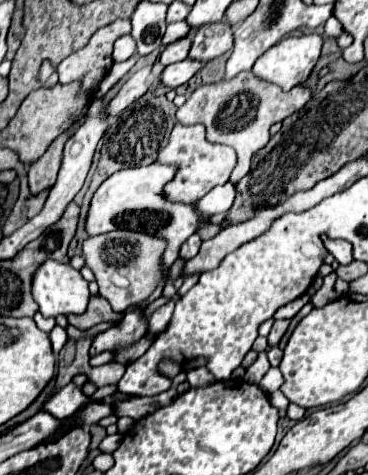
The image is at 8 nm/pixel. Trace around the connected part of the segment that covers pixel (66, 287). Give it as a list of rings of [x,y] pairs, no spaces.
[[[46,259],[32,273],[32,297],[44,317],[80,313],[86,309],[88,281],[70,263]]]

